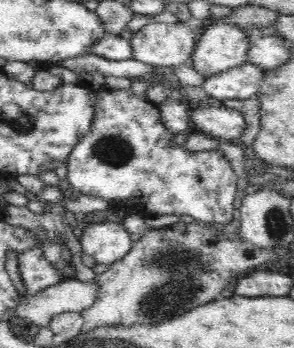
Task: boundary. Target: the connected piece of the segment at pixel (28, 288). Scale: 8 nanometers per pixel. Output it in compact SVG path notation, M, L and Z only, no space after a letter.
M34 245L18 253L18 273L24 285L24 300L56 285L62 277L44 255L43 249Z

